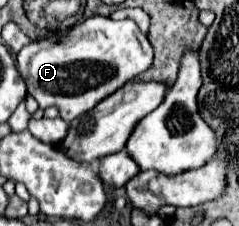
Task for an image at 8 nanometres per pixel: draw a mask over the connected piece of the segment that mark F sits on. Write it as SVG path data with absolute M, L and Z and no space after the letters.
M91 17L79 25L75 25L65 37L49 37L29 43L17 53L17 71L27 83L27 93L31 93L41 109L47 109L51 105L59 107L61 117L65 121L73 121L75 117L83 115L85 111L93 109L103 97L117 91L121 85L149 69L153 63L153 49L147 41L147 35L143 35L131 19L113 21L109 17Z

